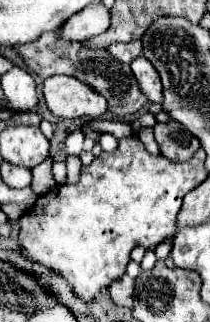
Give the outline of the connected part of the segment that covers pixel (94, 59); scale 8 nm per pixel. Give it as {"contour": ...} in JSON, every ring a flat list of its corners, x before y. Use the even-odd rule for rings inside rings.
{"contour":[[58,31,44,33,38,41,20,45,18,53,32,67,32,71,36,75,40,75,42,79,64,73,64,75,72,75,72,77,88,83,90,87,94,87,98,93,102,93,108,99,110,111,116,113,118,117,132,115,132,113,140,111,148,103,146,95,142,93,142,89,138,89,138,83,132,77,132,71,130,71,130,67,126,63,120,63,120,61,112,59,104,49,86,49,80,43,60,41]]}

